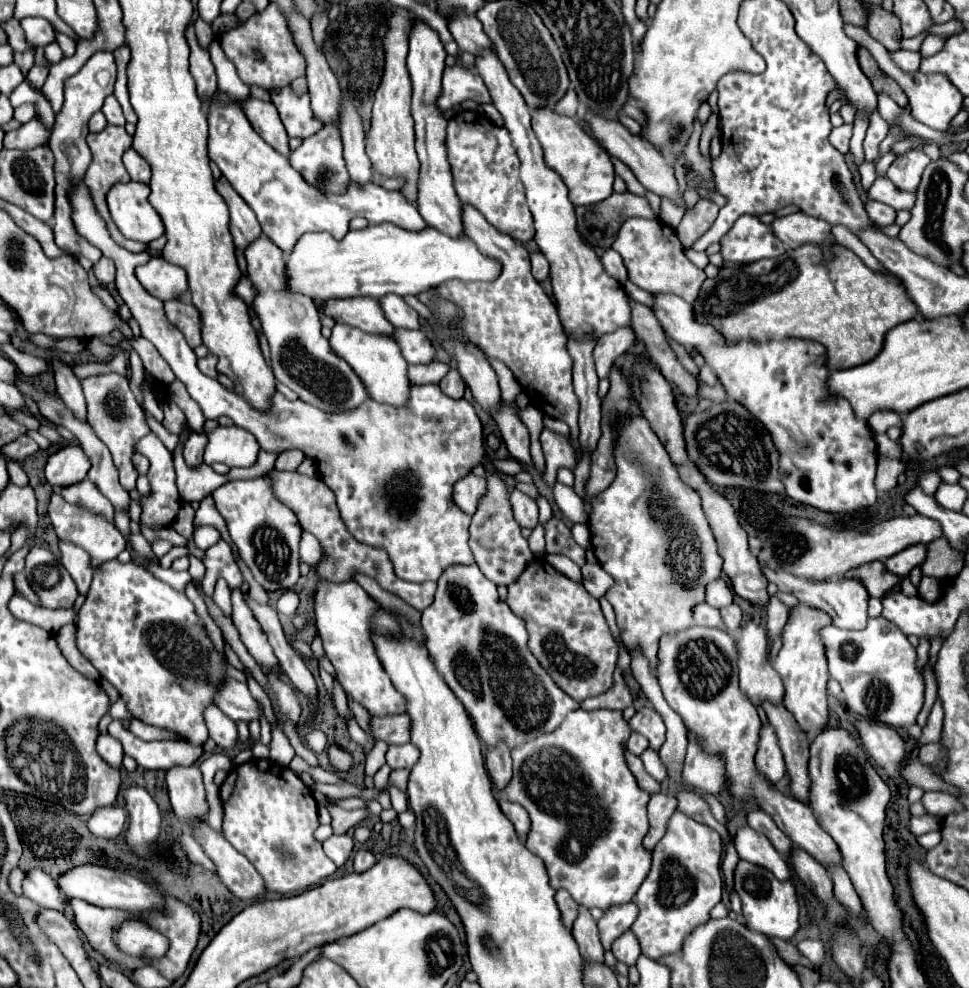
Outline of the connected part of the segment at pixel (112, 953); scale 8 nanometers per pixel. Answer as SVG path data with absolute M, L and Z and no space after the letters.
M69 900L69 908L73 910L75 924L77 924L77 928L81 928L87 942L95 950L99 950L105 958L109 958L109 960L113 960L113 962L117 962L129 970L137 970L137 968L145 966L145 960L141 960L141 958L133 960L129 956L123 956L111 940L113 928L119 926L129 912L97 908L97 906L91 906L83 900Z

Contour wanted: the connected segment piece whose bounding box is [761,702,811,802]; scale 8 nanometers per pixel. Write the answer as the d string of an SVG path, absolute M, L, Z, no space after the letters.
M763 702L761 708L765 710L769 722L773 724L779 746L785 756L787 774L791 776L791 792L797 800L807 802L809 796L809 774L807 774L807 760L809 760L809 744L807 736L795 722L795 718L787 712L783 704Z

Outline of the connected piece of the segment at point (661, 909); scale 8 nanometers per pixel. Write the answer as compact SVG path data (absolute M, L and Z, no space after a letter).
M675 810L669 820L667 834L653 850L651 872L633 898L639 908L639 916L633 922L631 932L637 936L645 956L655 960L669 952L677 952L685 936L709 920L711 908L721 902L723 894L721 854L721 836L713 828Z

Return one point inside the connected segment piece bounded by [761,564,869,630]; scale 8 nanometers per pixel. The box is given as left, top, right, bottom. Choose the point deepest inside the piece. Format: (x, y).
(845, 601)

